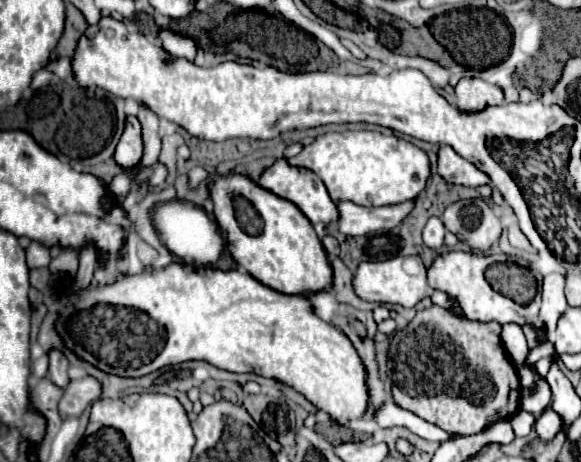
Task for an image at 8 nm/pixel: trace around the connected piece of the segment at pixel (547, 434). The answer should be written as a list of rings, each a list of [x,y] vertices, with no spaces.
[[[544,410],[534,422],[540,440],[552,440],[562,430],[562,418],[554,410]]]

